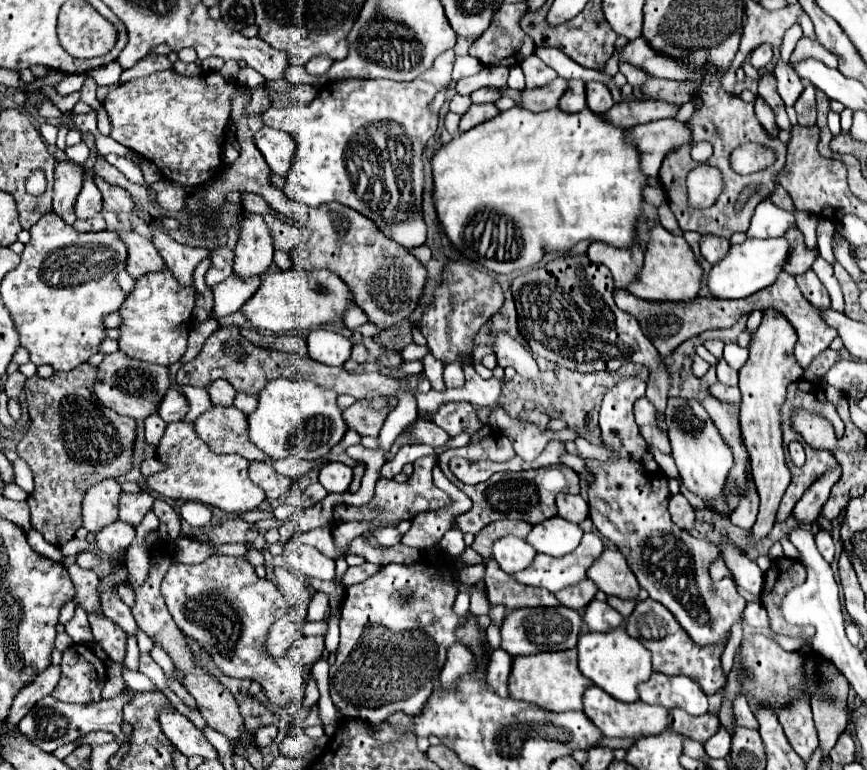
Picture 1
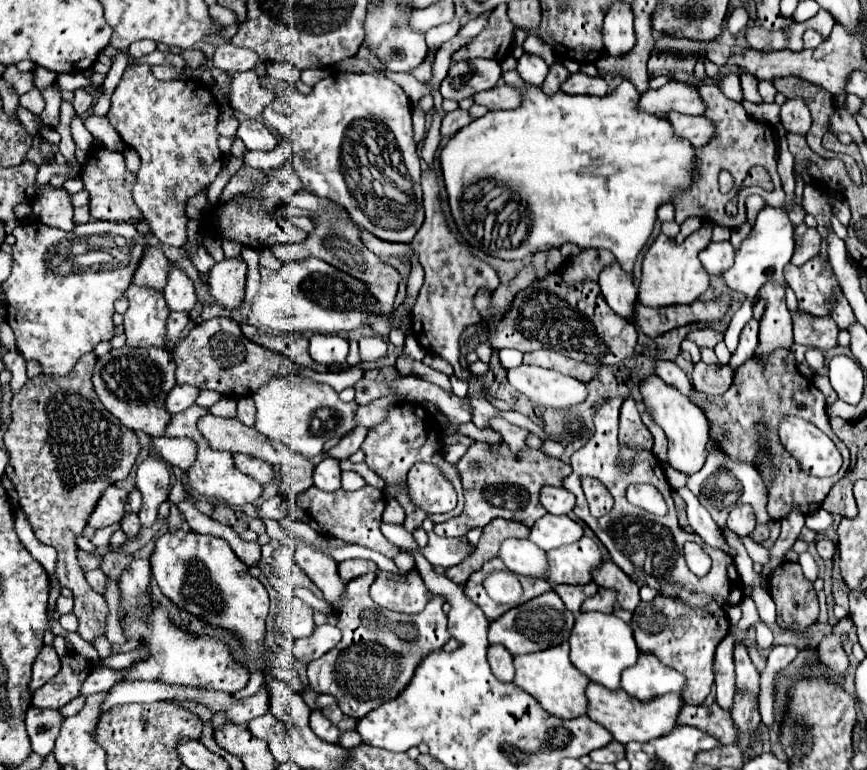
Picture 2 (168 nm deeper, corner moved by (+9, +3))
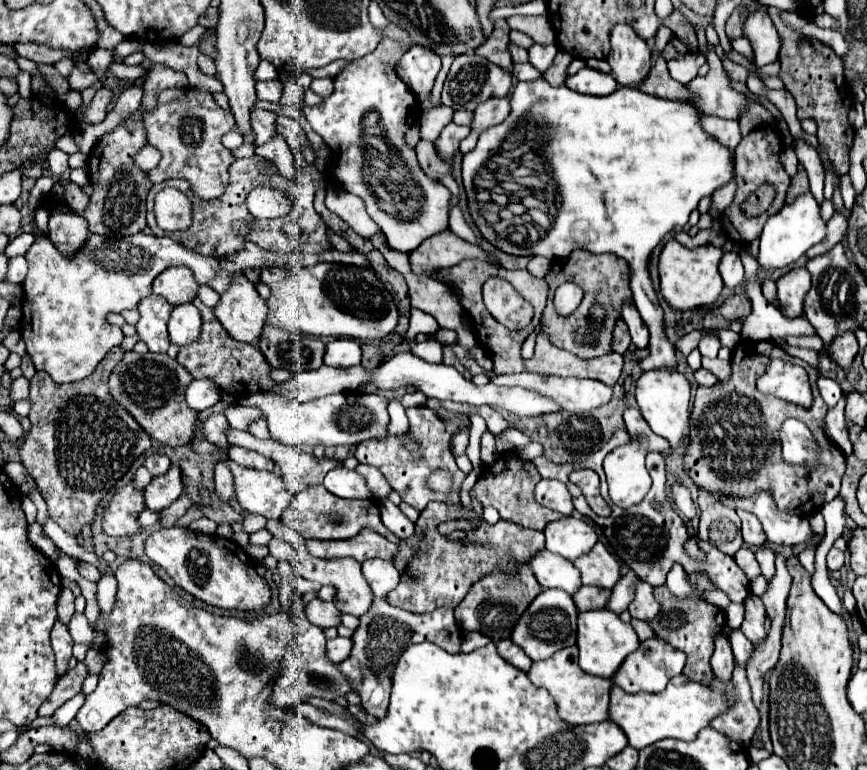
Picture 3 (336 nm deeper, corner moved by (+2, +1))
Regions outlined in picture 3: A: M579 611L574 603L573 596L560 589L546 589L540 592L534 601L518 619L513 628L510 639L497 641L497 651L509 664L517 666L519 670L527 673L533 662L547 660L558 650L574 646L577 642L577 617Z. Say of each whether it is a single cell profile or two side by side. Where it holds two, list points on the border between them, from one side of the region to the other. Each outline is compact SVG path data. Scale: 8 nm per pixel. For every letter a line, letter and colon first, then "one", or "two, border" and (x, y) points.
A: two, border (510, 639), (521, 649), (533, 661)

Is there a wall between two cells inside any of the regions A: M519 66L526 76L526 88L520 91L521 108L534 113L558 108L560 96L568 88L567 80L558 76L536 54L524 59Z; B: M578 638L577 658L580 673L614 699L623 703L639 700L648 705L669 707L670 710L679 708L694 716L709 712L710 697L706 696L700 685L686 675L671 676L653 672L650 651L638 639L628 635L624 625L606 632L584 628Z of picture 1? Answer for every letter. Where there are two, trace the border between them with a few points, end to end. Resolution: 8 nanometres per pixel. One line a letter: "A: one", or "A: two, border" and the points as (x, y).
A: two, border (558, 76), (541, 86), (526, 88)
B: two, border (652, 671), (649, 677), (636, 687), (639, 699)

